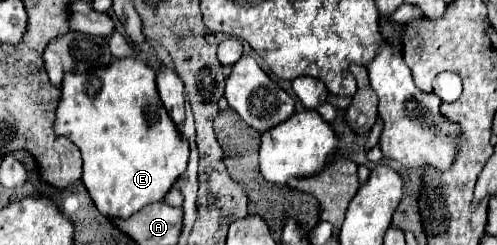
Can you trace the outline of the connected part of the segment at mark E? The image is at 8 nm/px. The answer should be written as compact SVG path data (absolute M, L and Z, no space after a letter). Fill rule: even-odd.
M129 58L125 62L113 62L111 66L105 66L105 68L99 68L99 70L93 70L91 76L81 76L81 74L65 74L65 80L63 80L63 90L61 90L61 102L57 106L57 118L55 118L55 132L61 134L61 136L67 136L71 142L75 142L75 146L81 150L81 156L83 156L83 184L85 188L89 190L91 198L93 198L93 204L97 206L97 210L107 216L107 218L131 218L137 210L141 210L143 206L147 204L153 204L153 202L159 202L165 198L165 194L173 188L173 184L177 182L177 178L187 170L187 158L189 158L189 146L187 146L187 140L183 138L183 134L177 130L175 122L171 120L171 116L167 114L165 106L161 104L159 100L159 94L157 94L157 86L155 86L155 70L145 66L143 62L139 62L137 58Z

